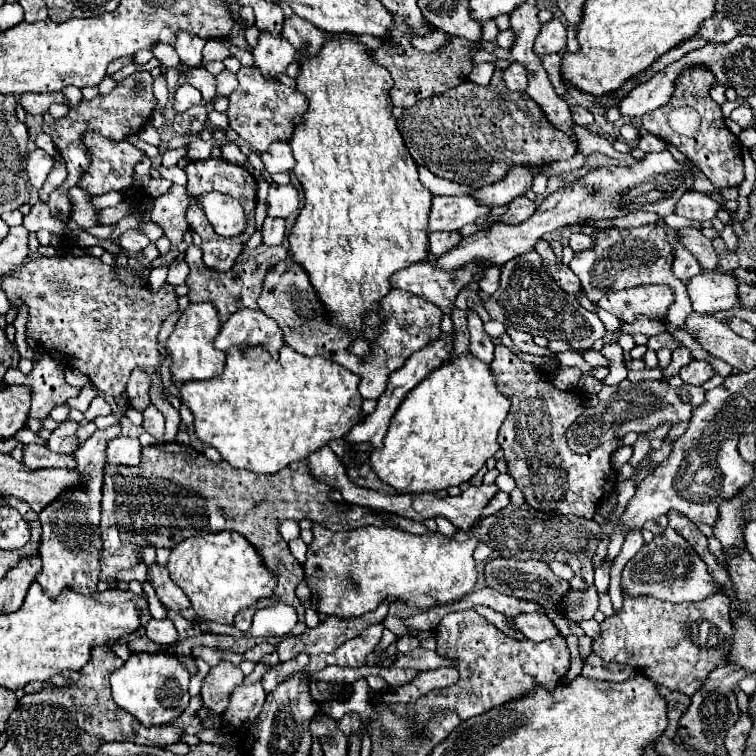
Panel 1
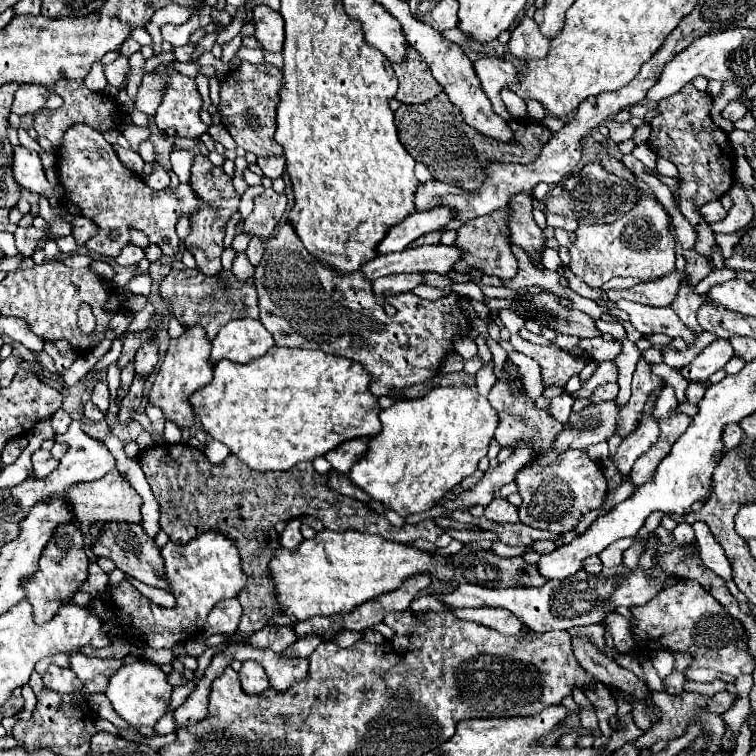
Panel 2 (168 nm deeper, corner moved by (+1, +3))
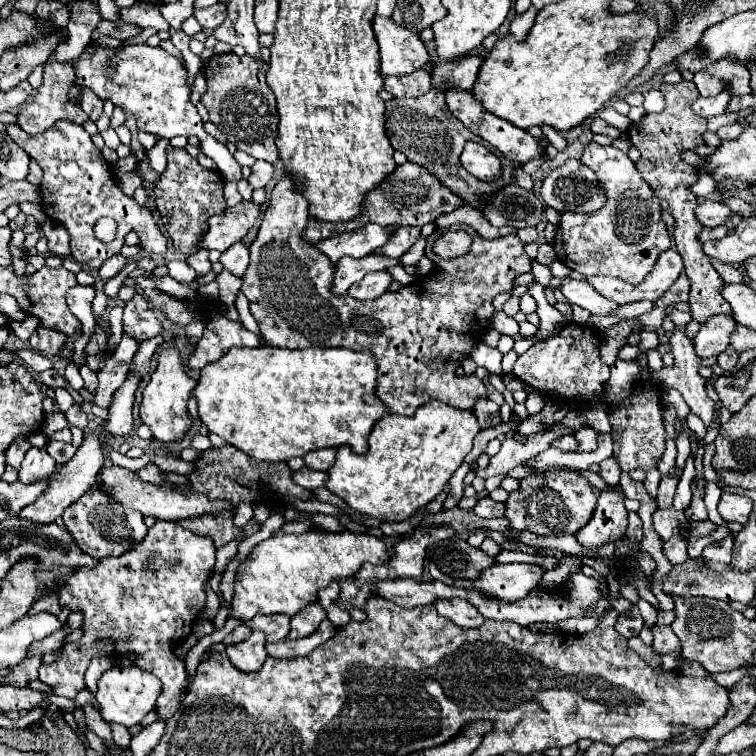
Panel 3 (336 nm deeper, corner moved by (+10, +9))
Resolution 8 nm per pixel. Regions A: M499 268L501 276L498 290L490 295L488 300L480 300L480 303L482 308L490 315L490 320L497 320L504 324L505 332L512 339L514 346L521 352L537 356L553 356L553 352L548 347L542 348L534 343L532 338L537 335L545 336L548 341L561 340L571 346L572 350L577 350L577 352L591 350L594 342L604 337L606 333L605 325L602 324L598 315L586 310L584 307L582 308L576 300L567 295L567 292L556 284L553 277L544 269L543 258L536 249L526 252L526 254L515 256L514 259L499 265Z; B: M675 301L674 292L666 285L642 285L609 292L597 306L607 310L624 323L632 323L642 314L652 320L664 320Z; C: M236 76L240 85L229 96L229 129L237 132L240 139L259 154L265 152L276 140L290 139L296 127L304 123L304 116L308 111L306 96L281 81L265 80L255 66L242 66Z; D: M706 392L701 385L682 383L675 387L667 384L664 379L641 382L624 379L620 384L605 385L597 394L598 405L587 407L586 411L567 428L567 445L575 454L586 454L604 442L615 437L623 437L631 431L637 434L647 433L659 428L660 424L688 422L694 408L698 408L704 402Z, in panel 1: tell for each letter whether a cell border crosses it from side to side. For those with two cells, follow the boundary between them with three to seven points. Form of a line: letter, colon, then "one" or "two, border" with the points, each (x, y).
A: two, border (506, 329), (514, 327), (521, 331), (526, 331), (532, 337)
B: one
C: one
D: one

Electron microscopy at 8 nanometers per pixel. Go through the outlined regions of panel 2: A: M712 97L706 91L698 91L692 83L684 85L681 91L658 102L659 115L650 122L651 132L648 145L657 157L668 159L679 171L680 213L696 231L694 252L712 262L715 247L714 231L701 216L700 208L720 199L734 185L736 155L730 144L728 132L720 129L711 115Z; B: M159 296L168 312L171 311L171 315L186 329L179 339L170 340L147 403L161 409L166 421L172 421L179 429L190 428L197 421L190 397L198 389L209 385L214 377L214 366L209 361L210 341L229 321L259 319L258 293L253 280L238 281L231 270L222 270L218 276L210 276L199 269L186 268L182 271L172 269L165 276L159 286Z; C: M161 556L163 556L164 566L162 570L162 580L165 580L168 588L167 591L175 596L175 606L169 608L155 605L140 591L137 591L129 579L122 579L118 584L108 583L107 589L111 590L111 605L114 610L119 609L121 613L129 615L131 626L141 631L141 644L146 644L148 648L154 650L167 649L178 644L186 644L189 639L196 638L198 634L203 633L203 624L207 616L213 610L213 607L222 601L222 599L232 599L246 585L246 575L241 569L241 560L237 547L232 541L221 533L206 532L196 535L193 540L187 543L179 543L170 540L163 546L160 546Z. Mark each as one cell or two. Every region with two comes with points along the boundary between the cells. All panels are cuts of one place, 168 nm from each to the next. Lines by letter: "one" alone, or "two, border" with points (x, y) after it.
A: one
B: two, border (186, 328), (197, 325), (204, 331), (205, 337), (209, 341)
C: one

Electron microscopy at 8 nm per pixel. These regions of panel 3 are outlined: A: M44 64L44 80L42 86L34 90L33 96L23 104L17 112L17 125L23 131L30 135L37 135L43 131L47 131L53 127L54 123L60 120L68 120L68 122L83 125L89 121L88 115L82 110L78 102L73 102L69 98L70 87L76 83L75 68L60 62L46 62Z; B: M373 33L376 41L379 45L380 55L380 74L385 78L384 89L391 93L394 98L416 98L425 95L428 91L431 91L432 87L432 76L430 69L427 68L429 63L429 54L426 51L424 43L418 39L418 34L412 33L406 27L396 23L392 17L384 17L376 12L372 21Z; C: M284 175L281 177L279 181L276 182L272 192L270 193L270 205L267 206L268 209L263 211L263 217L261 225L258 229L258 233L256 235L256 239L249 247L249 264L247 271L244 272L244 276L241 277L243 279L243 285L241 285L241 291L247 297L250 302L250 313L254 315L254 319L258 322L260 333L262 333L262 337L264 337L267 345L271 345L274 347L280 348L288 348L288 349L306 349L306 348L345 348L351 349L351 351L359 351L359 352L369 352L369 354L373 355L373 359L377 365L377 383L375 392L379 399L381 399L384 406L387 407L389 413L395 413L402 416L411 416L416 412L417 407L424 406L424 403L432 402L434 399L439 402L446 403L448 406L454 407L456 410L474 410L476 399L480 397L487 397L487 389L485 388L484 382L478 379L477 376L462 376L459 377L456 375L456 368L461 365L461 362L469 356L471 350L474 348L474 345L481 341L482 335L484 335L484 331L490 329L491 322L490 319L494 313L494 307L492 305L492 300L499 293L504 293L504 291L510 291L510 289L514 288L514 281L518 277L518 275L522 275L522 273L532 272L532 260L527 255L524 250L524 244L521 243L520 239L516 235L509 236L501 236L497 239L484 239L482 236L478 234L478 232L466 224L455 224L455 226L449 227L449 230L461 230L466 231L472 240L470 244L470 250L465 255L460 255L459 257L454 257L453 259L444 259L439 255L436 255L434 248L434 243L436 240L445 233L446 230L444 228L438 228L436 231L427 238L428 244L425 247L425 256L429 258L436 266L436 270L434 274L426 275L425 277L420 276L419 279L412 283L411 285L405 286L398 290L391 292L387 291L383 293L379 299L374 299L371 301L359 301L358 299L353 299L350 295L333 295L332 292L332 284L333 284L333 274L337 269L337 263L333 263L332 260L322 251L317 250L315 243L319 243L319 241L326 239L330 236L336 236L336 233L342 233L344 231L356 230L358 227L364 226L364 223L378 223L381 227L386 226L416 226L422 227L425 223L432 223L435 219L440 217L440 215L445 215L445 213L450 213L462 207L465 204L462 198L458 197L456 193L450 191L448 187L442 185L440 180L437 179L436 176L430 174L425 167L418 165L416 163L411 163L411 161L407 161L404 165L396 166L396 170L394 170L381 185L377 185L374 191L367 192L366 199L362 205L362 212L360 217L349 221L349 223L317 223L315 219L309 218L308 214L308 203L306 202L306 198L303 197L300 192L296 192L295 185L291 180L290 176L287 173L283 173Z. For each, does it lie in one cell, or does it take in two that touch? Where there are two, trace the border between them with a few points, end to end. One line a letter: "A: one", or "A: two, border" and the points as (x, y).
A: one
B: two, border (426, 66), (421, 66), (410, 73), (389, 75), (385, 78)
C: two, border (309, 218), (304, 227), (303, 236), (309, 242), (314, 243)

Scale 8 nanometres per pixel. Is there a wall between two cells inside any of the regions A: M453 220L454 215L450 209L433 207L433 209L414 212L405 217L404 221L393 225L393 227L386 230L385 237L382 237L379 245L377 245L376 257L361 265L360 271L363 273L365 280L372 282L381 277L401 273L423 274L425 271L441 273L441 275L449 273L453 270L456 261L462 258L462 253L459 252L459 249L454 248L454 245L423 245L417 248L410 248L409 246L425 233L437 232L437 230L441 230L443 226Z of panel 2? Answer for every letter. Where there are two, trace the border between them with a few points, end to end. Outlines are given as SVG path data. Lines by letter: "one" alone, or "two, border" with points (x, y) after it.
A: two, border (408, 247), (392, 251), (376, 256)

